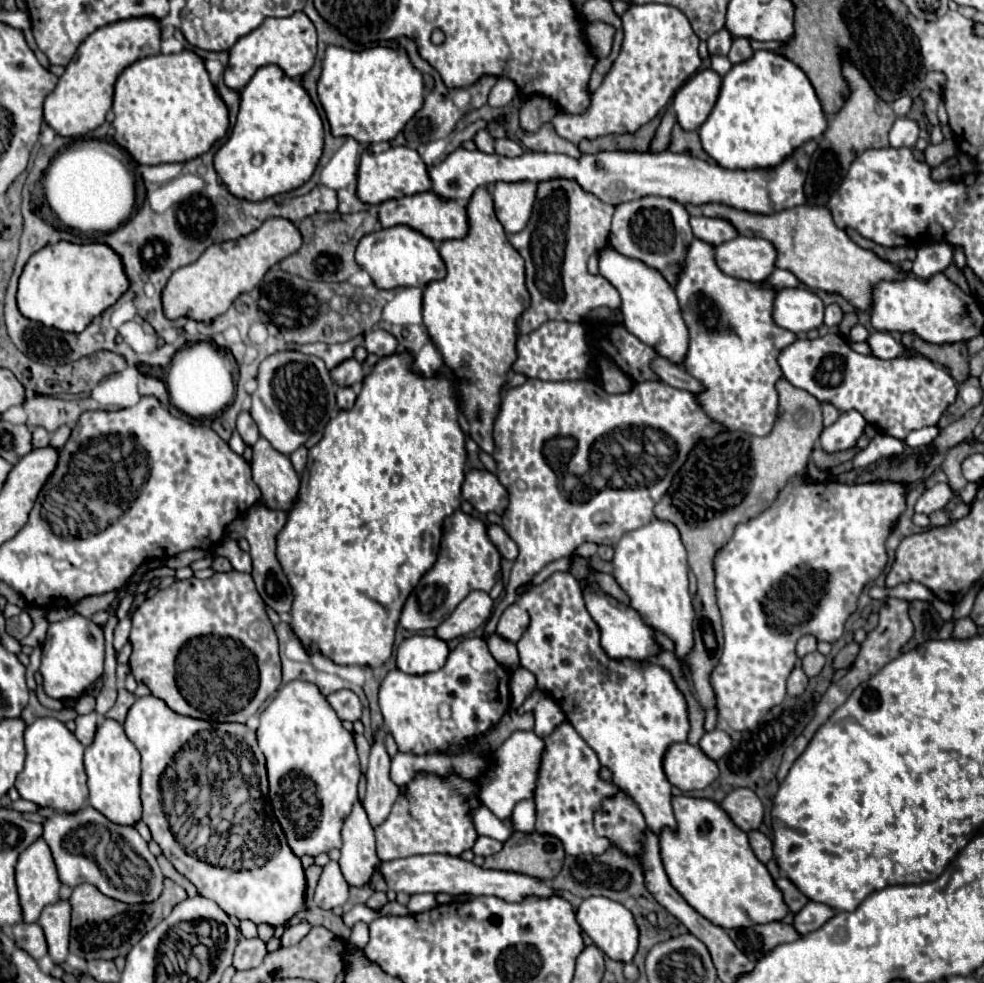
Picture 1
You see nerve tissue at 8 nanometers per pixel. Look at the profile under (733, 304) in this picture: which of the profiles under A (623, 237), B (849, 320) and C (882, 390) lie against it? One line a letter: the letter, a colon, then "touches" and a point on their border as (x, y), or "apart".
A: touches (682, 262)
B: apart
C: touches (779, 353)

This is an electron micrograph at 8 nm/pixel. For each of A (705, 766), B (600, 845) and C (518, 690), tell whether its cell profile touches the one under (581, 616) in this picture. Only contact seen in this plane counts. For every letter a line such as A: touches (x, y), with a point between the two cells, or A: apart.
A: touches (663, 761)
B: touches (584, 740)
C: touches (531, 674)

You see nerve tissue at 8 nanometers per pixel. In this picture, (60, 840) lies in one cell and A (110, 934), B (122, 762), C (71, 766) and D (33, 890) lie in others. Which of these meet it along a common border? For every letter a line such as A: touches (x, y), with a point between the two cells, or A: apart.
A: touches (121, 900)
B: touches (108, 819)
C: touches (71, 812)
D: touches (52, 859)

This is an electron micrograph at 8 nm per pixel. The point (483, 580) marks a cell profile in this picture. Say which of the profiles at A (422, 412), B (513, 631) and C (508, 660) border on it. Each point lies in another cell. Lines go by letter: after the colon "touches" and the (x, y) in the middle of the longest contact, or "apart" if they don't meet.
A: touches (430, 568)
B: apart
C: apart

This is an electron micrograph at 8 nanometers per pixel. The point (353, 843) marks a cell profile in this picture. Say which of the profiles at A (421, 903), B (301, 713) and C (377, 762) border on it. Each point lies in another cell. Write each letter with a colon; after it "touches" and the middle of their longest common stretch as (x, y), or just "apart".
A: apart
B: touches (343, 823)
C: touches (367, 814)

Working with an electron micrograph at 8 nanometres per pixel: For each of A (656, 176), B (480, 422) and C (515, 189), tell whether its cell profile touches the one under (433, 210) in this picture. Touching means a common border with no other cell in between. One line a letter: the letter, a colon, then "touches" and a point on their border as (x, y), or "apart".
A: touches (447, 199)
B: touches (467, 231)
C: apart

